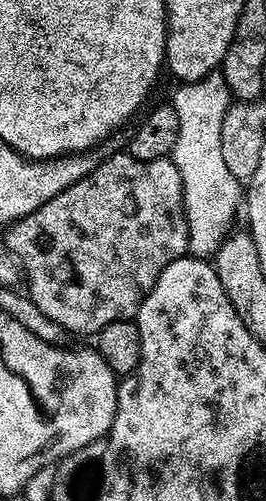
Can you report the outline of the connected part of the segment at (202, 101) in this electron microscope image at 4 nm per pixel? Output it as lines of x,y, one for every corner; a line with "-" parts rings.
222,73
207,75
193,83
180,83
177,88
170,99
170,106
174,109
174,113
178,113
178,145
174,145
170,158
182,177
188,255
211,260
222,245
222,241
233,230
232,222
236,219
236,210
239,207
241,210
242,207
241,180
236,179
234,173
230,173
230,169
226,169
226,160
222,158
222,121
234,100
226,85
226,77

